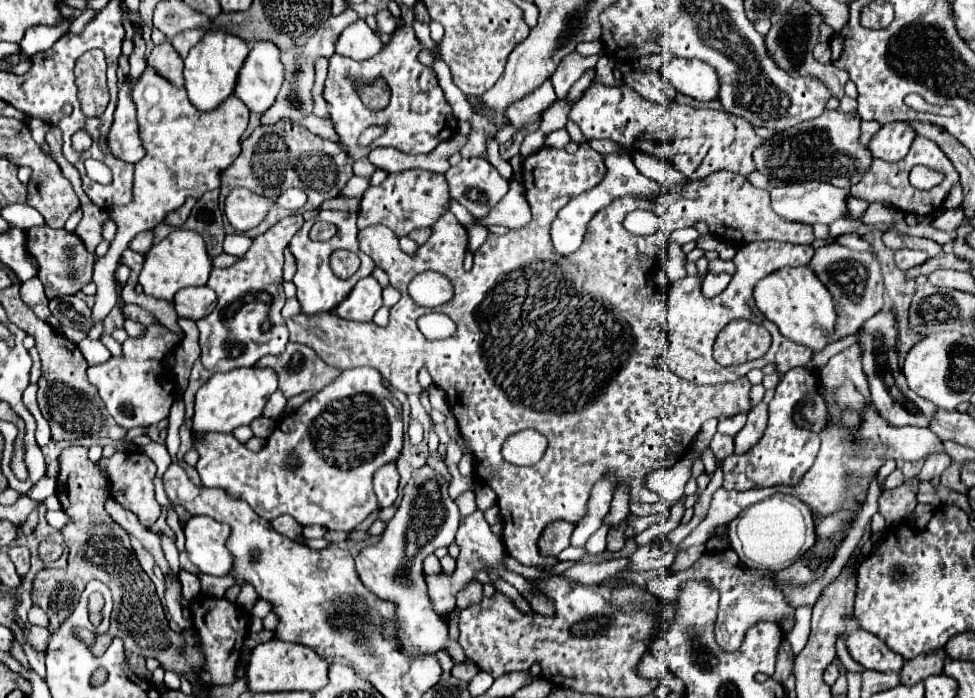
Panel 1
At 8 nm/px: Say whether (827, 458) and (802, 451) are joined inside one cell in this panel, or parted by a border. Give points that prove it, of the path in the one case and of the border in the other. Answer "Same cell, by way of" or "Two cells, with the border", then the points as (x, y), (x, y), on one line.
Two cells, with the border (772, 487), (777, 487), (777, 485), (797, 484), (806, 475), (806, 472), (814, 463), (814, 460), (818, 455), (818, 450), (820, 449), (819, 433)

